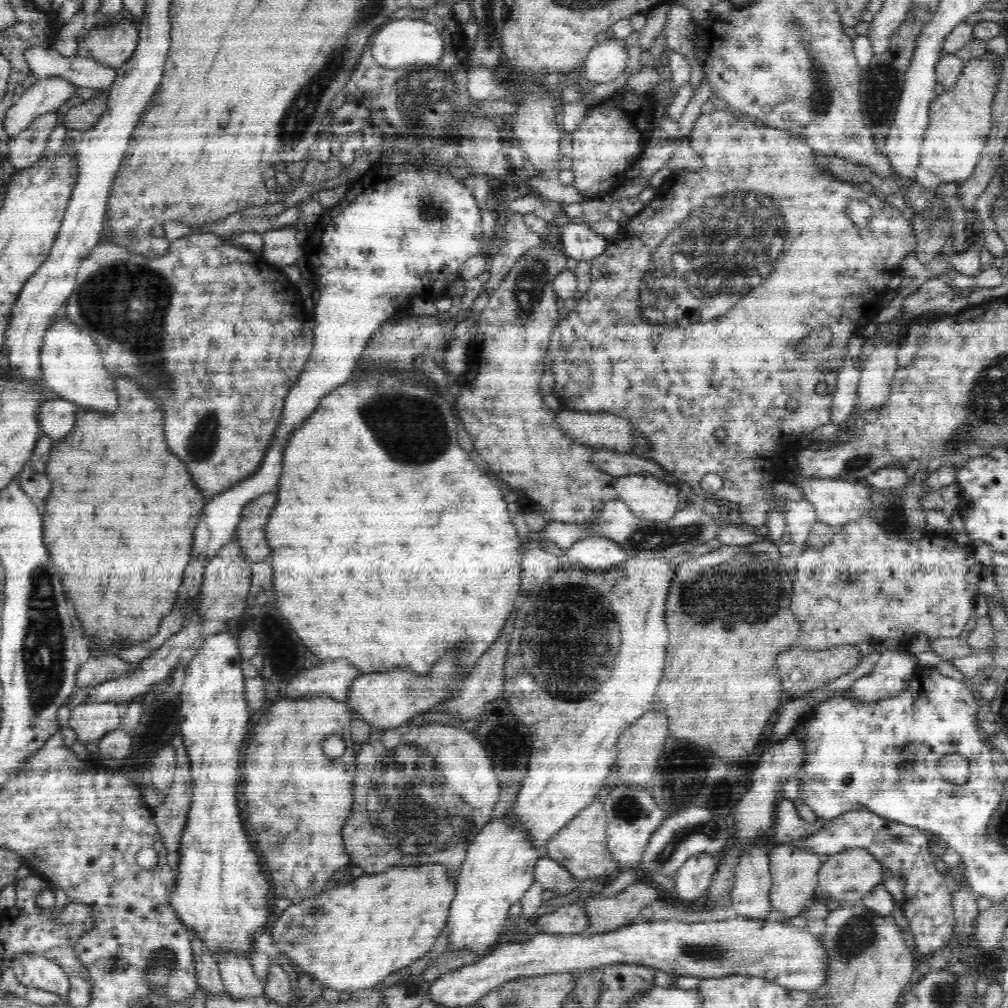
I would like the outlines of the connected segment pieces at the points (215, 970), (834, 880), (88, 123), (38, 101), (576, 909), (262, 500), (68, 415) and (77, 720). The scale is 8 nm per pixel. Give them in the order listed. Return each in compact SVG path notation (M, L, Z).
M193 936L191 947L194 957L194 970L198 987L203 988L208 995L221 995L226 993L222 975L215 961L215 954L206 947L204 940Z
M848 848L824 859L820 867L818 890L845 906L862 905L863 896L882 881L882 863L863 848Z
M101 92L83 103L72 107L63 118L65 128L87 131L100 120L109 99L108 92Z
M61 76L38 79L5 112L3 131L14 137L26 130L37 116L56 112L72 94L76 94L77 89L67 78Z
M582 903L558 907L532 923L531 932L548 934L583 934L588 932L589 920Z
M276 492L258 496L242 510L242 518L235 533L236 541L240 543L244 557L251 563L262 562L272 554L265 528L277 498Z
M61 397L48 399L42 403L37 412L38 424L42 434L50 436L52 440L66 436L74 428L77 408L76 403Z
M82 703L71 710L68 727L78 735L78 742L96 742L108 732L120 728L125 705L116 703Z

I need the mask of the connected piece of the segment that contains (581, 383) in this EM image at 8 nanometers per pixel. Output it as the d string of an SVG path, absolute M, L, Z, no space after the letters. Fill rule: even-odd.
M716 108L711 113L701 114L697 118L688 138L690 147L702 158L704 167L698 172L687 171L686 169L678 169L671 172L670 177L656 190L655 198L646 203L641 212L630 218L630 224L638 224L638 238L632 240L632 238L628 237L630 244L626 245L621 241L611 241L610 245L612 246L608 250L612 250L612 252L610 254L603 253L596 258L596 262L591 262L591 266L596 267L590 269L590 290L582 296L580 301L576 302L576 306L569 316L566 319L560 319L556 329L552 330L552 338L550 338L550 346L548 346L548 358L546 358L555 374L552 394L558 400L564 400L564 404L574 411L609 412L614 416L636 423L639 432L646 436L646 440L650 444L650 461L660 465L680 482L688 484L697 496L706 496L709 502L714 499L725 498L730 500L734 506L740 507L744 512L754 514L756 522L752 522L752 526L758 527L766 525L766 518L768 518L770 508L779 506L779 510L783 514L786 501L784 499L779 501L772 499L772 493L768 491L768 481L771 481L771 484L783 482L793 459L787 453L793 447L796 452L799 452L807 441L809 433L819 426L824 426L824 424L831 422L831 410L834 392L836 392L838 370L842 368L844 360L848 357L848 340L852 338L852 334L861 332L864 326L872 327L874 316L882 308L880 300L882 300L882 296L884 296L884 292L888 288L890 278L900 273L900 264L908 254L915 250L916 235L914 234L913 224L910 220L904 218L901 213L902 210L892 208L882 199L876 197L875 194L866 194L855 183L838 181L827 170L826 162L828 159L822 156L819 157L819 160L821 160L820 165L825 167L826 173L818 171L815 164L816 153L811 153L811 149L806 148L803 136L797 132L792 134L778 128L757 126L747 118L736 117L730 111ZM850 200L864 200L872 207L874 211L873 217L866 228L854 228L854 224L844 216L844 208L848 206ZM600 266L609 268L608 277L604 277L600 273ZM716 316L724 316L724 334L718 332L718 326L720 326L718 322L722 322L722 318L716 318ZM819 330L830 330L832 332L832 339L827 349L818 354L796 352L796 346L804 338L808 338L812 332L818 332ZM818 382L827 384L827 388L829 388L827 395L818 395L816 393L816 384ZM788 398L794 398L798 403L798 408L793 412L788 410ZM710 472L718 474L723 480L722 487L714 494L708 493L700 487L700 480Z

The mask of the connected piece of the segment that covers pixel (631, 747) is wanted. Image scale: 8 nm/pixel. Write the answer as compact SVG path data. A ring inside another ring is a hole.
M646 712L642 714L631 728L627 729L619 739L618 745L618 758L616 759L616 768L614 768L613 778L619 778L621 782L633 786L633 788L646 788L650 789L653 782L654 775L656 774L656 760L662 754L664 748L664 740L668 734L668 718L664 712Z

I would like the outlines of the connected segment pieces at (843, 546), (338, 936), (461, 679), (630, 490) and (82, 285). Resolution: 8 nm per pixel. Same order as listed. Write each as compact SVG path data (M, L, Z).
M874 490L872 510L856 522L848 522L833 536L830 544L816 550L801 550L792 578L791 609L799 622L799 634L794 646L813 651L832 647L873 642L874 638L901 638L909 643L916 635L926 634L939 638L965 635L964 626L975 616L978 582L982 563L974 557L971 547L963 547L950 538L920 538L890 540L875 521L879 504L896 498L896 493Z
M443 864L424 866L390 866L384 874L364 874L345 886L323 891L281 911L270 927L272 940L284 956L323 988L354 995L358 990L377 988L386 976L409 966L428 953L430 946L442 934L455 895L457 875L447 874Z
M455 648L446 652L446 656L436 662L431 669L431 674L427 676L402 670L404 667L398 667L398 670L388 673L361 675L352 681L348 690L348 700L345 702L349 706L350 713L355 712L355 716L370 725L372 730L396 729L408 724L417 714L434 708L438 703L452 700L458 696L458 692L462 690L464 682L468 680L468 675L472 672L470 669L460 669L460 665L454 658L456 654L460 658Z
M642 474L617 477L614 483L617 495L636 516L647 520L666 522L678 510L680 491L659 478Z
M214 233L186 235L184 238L173 240L170 242L167 253L156 259L131 253L112 243L98 244L80 263L76 288L67 298L61 313L78 328L90 332L99 346L107 372L114 379L128 377L136 381L142 389L150 390L162 402L166 412L166 420L164 420L166 442L170 450L176 456L180 456L180 460L184 460L184 464L188 466L194 478L194 484L200 488L206 500L232 488L242 479L256 472L273 439L274 428L278 424L283 409L284 396L290 392L292 385L304 370L313 347L314 321L305 311L303 299L295 283L289 281L281 269L263 260L262 256L253 251L230 247L226 245L224 239Z

